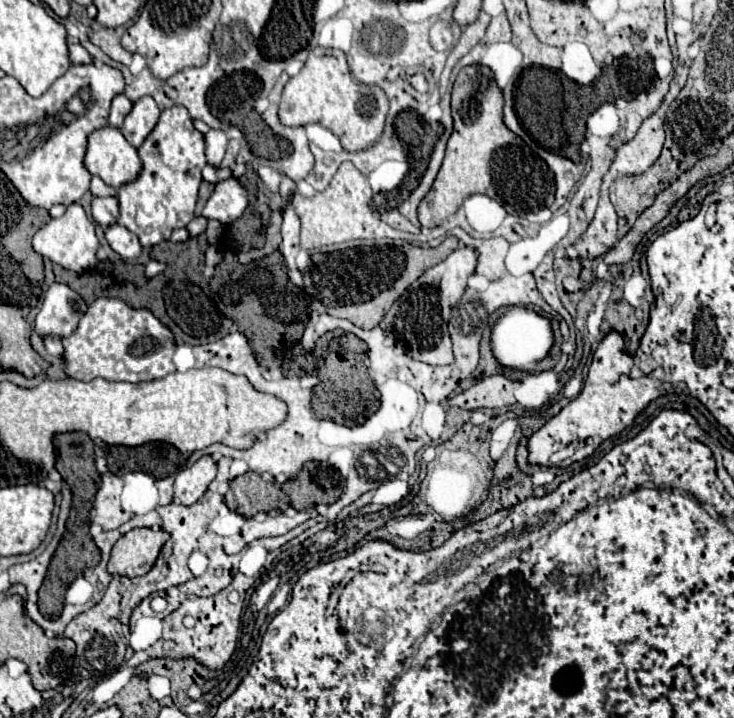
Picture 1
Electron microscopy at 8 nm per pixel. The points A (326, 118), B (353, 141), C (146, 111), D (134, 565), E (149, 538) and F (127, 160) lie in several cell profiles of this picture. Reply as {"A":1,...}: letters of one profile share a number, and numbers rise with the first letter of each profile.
{"A":1,"B":1,"C":2,"D":3,"E":3,"F":4}

